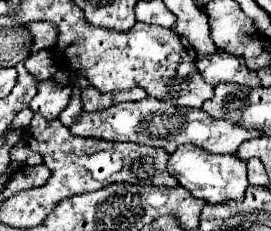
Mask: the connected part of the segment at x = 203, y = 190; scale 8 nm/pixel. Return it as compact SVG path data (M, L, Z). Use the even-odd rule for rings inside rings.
M191 144L177 148L167 162L167 170L171 176L179 180L183 188L187 188L195 198L201 198L211 204L221 204L225 200L243 200L243 194L249 186L247 182L247 162L239 160L235 154L211 154L203 152Z

